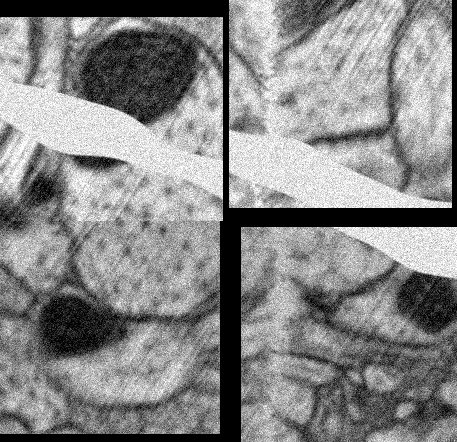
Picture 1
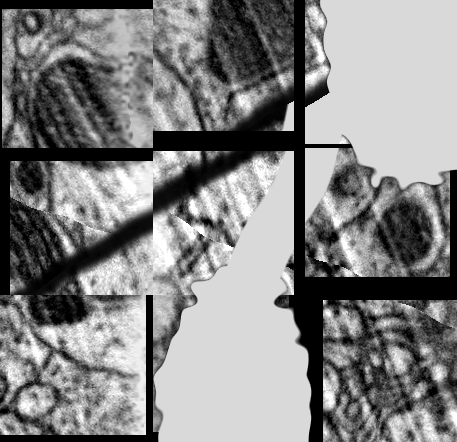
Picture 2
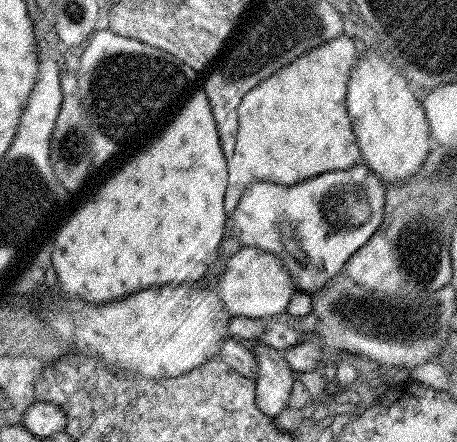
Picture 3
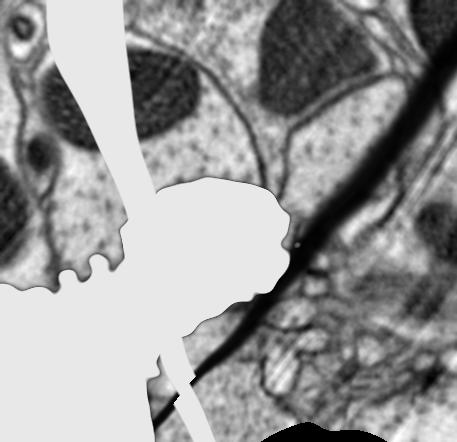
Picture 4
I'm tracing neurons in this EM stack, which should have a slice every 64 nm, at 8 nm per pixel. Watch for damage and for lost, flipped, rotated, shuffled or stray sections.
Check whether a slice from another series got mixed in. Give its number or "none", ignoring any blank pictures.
none

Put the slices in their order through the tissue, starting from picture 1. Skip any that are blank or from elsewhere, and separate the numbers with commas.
1, 2, 4, 3

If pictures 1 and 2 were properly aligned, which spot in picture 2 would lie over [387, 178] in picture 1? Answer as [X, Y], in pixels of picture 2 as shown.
[359, 188]

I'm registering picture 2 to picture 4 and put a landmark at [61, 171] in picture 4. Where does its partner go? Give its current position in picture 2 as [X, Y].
[58, 186]

